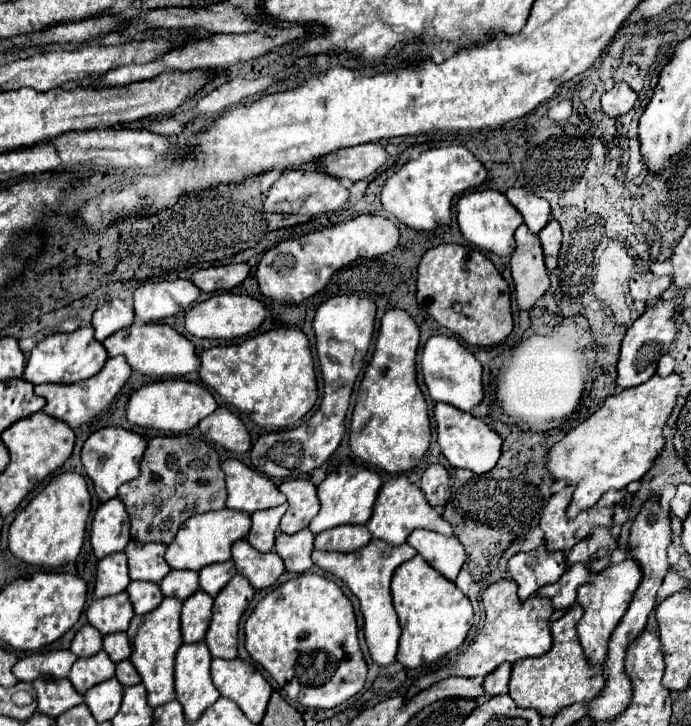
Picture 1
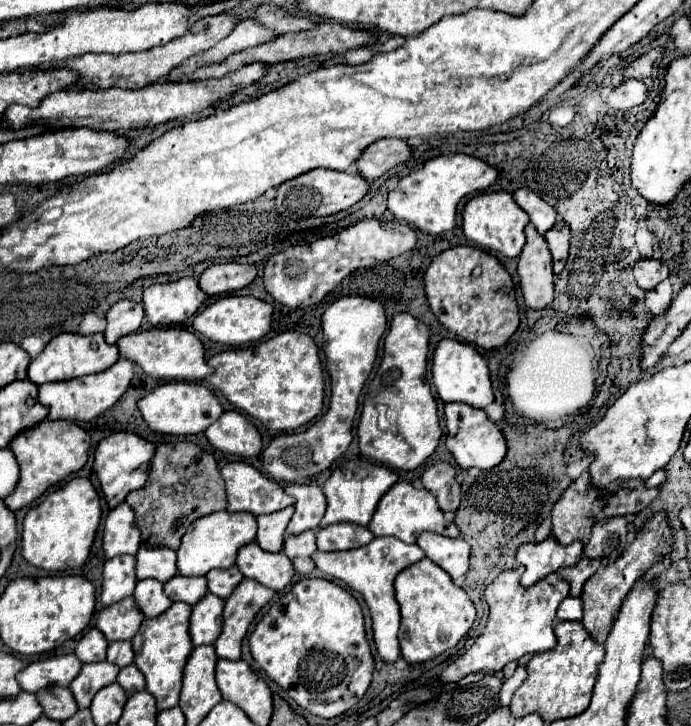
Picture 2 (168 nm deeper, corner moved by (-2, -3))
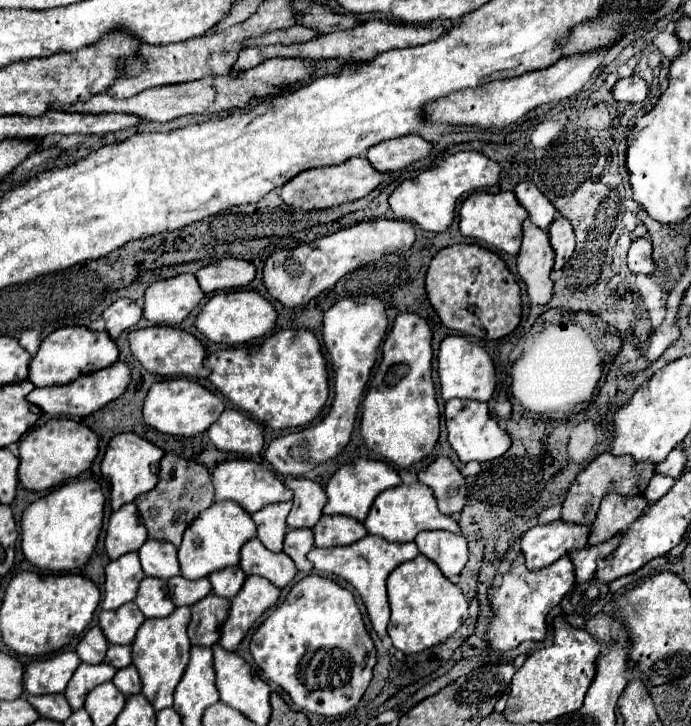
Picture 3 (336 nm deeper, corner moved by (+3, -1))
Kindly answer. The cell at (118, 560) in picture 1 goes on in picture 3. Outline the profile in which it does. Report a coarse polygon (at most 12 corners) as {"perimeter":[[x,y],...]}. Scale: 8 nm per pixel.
{"perimeter":[[138,552],[106,566],[104,610],[136,598],[144,578]]}

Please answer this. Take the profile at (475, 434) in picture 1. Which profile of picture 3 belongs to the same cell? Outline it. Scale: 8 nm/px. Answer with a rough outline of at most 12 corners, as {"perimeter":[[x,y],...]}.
{"perimeter":[[448,400],[448,442],[462,462],[512,444],[486,402]]}

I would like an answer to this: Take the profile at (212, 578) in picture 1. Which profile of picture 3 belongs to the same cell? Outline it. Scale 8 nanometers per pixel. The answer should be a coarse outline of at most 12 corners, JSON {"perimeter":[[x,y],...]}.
{"perimeter":[[238,566],[212,572],[214,594],[234,598],[246,580]]}

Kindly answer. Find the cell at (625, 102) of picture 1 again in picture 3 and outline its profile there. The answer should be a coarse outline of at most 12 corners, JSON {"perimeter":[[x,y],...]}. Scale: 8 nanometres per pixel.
{"perimeter":[[640,76],[618,80],[612,94],[618,102],[642,102],[648,86]]}

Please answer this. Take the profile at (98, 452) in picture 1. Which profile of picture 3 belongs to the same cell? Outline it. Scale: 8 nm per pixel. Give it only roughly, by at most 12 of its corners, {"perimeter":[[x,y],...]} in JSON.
{"perimeter":[[116,434],[104,454],[112,510],[158,482],[164,450]]}

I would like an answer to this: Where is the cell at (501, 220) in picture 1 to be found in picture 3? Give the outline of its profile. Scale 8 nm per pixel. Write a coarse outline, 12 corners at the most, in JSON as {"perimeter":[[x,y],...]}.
{"perimeter":[[474,192],[460,232],[516,256],[526,208],[514,192]]}

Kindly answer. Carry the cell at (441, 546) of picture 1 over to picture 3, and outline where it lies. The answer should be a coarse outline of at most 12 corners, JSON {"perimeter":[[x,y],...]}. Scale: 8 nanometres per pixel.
{"perimeter":[[446,530],[416,536],[446,578],[466,566],[466,540]]}

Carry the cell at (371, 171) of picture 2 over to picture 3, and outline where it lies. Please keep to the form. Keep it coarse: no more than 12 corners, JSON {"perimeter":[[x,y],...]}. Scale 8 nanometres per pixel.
{"perimeter":[[410,134],[380,142],[368,160],[380,172],[402,170],[432,150]]}

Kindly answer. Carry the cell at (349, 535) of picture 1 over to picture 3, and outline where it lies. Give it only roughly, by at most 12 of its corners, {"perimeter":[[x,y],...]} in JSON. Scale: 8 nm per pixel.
{"perimeter":[[322,516],[314,526],[318,548],[348,546],[366,536],[362,522]]}

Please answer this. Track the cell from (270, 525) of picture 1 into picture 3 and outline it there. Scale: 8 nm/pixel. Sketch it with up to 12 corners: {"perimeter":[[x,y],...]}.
{"perimeter":[[292,502],[266,506],[252,514],[260,542],[282,550]]}

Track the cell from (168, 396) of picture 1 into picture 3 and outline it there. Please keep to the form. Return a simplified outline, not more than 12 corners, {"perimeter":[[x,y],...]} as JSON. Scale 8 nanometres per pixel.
{"perimeter":[[196,380],[152,384],[144,422],[190,438],[218,420],[224,400]]}

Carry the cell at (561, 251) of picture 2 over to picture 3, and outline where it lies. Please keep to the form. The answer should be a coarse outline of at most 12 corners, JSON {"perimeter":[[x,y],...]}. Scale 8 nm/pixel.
{"perimeter":[[566,218],[550,226],[556,250],[554,270],[574,252],[574,230]]}

